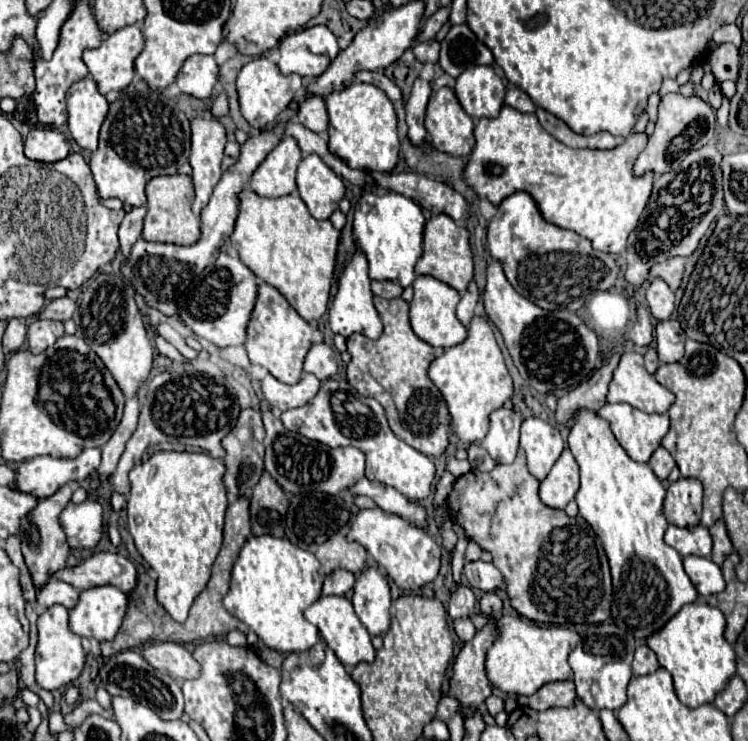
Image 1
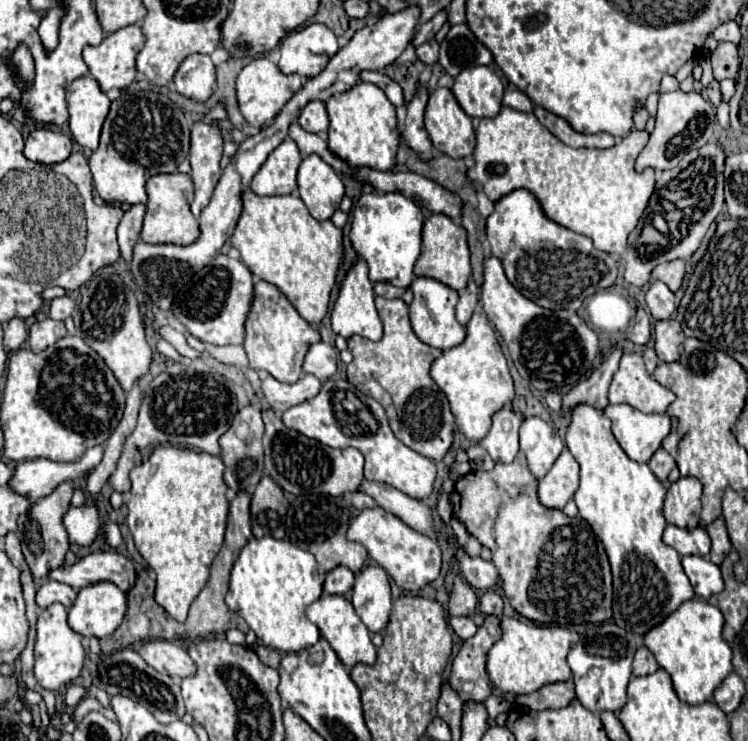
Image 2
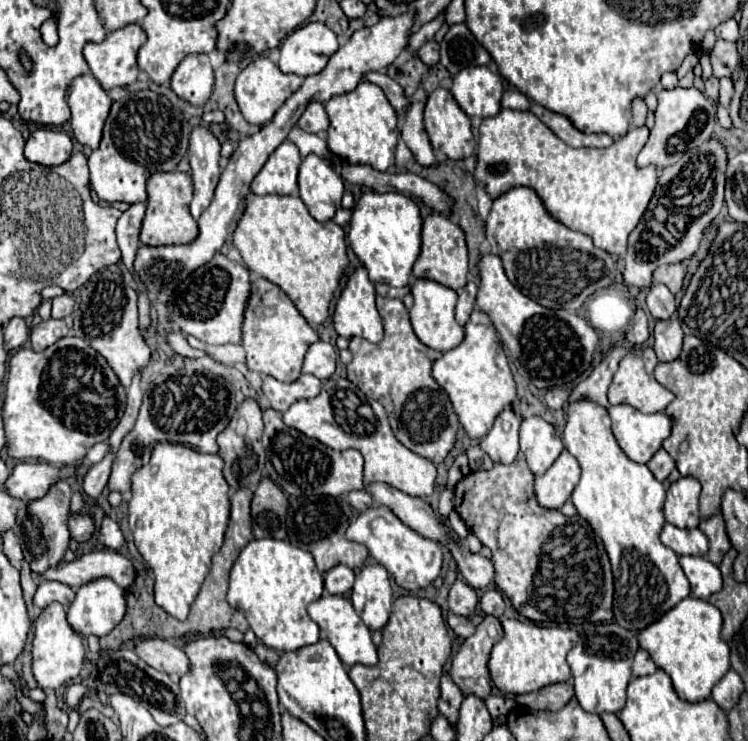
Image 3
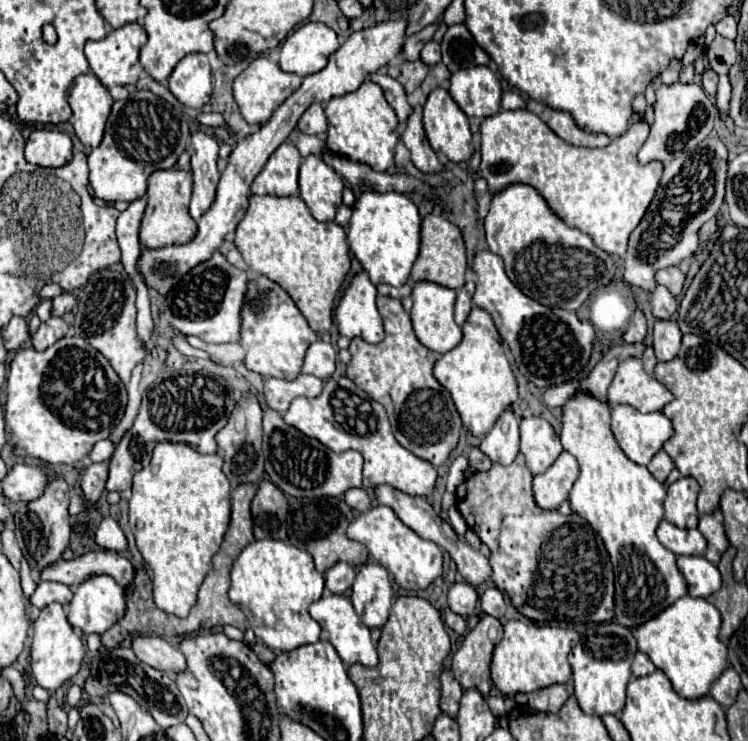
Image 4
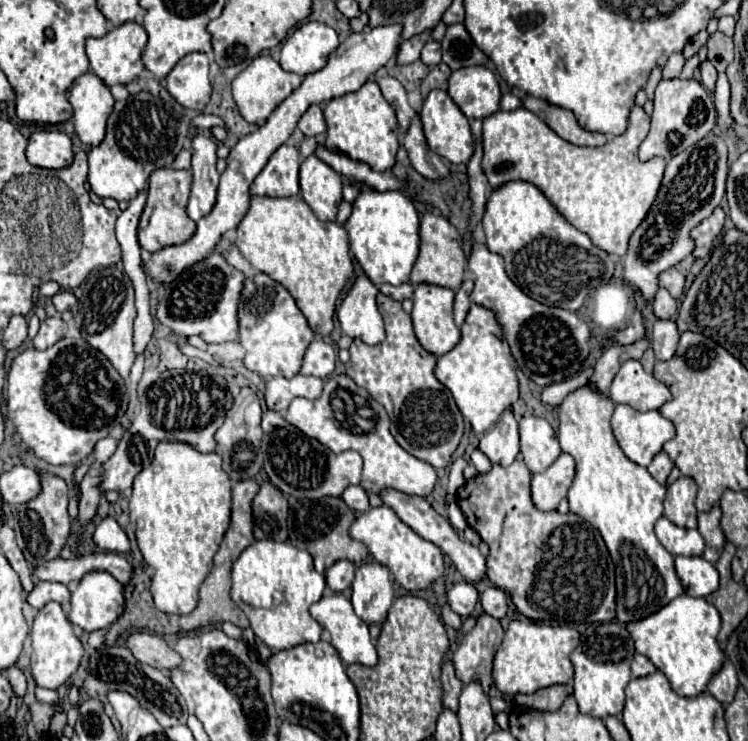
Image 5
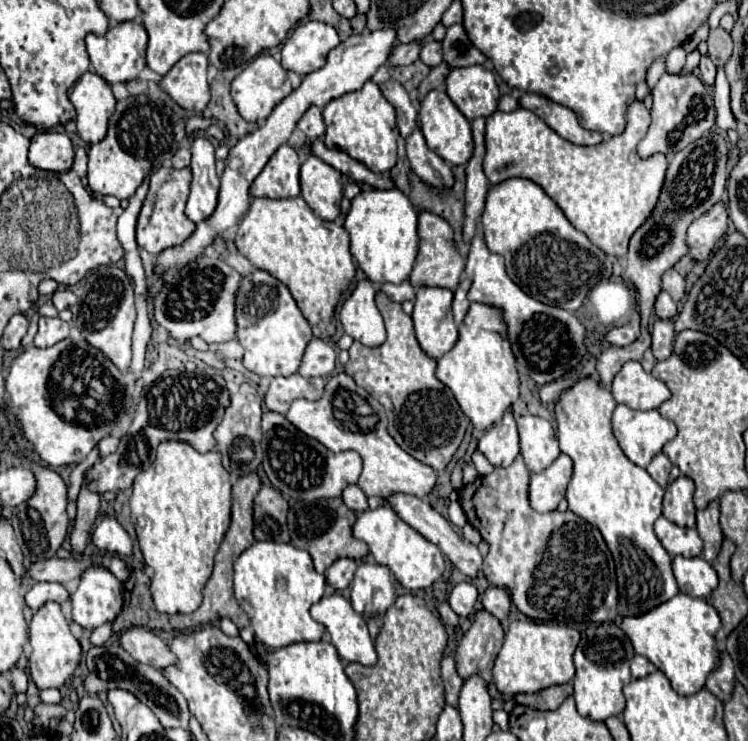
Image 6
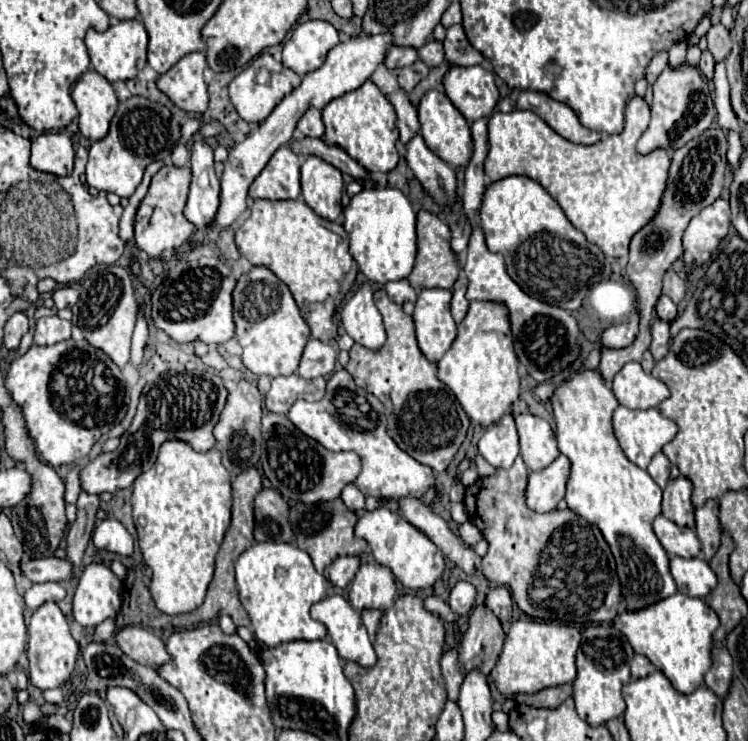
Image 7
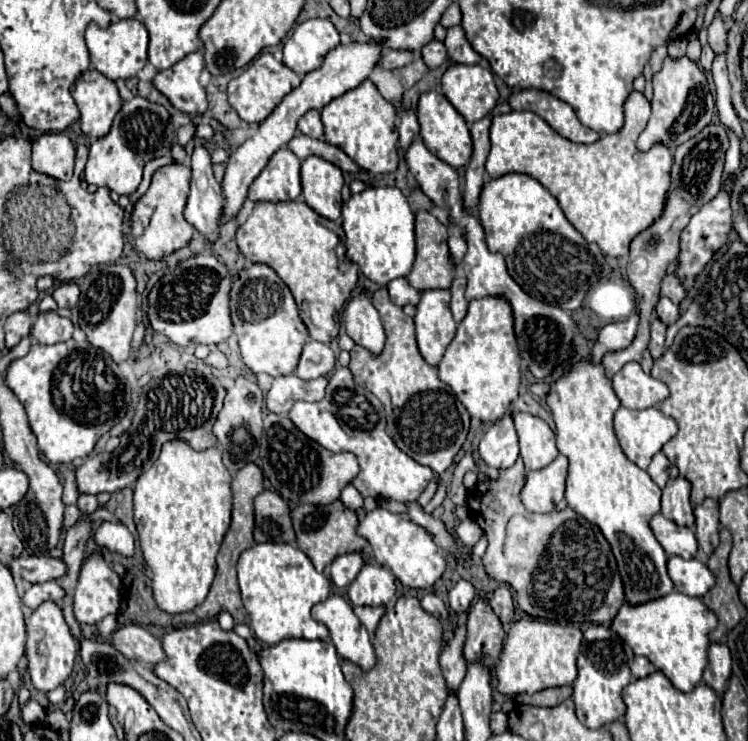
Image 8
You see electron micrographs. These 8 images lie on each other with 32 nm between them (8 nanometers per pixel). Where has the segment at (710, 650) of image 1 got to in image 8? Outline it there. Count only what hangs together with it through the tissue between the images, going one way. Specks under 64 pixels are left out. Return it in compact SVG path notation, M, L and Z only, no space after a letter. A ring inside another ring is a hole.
M672 592L664 600L652 600L644 608L620 608L612 628L630 644L636 656L646 656L680 692L692 692L708 666L708 634L716 628L716 614L700 600L682 592Z

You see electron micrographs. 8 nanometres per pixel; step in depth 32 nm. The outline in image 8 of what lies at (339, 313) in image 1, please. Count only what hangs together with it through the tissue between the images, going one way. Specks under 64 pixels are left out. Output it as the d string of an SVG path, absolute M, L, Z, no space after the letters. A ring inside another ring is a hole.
M362 290L358 296L354 296L346 304L342 316L346 332L356 344L368 348L372 354L382 352L386 336L380 322L380 314L374 308L368 290Z

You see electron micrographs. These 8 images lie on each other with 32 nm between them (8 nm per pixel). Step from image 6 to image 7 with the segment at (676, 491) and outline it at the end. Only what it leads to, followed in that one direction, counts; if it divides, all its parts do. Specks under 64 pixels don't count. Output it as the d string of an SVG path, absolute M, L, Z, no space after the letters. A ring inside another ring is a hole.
M684 476L670 480L664 488L662 498L662 516L672 520L678 526L694 528L694 506L690 502L692 496L692 482Z

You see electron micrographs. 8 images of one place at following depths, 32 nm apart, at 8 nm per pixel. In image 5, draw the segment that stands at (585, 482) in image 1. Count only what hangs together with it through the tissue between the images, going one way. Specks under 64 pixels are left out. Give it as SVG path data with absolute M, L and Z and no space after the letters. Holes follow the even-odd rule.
M582 386L568 394L558 410L560 446L576 460L576 478L568 492L570 512L600 532L612 556L616 566L616 620L620 624L644 620L684 594L684 586L674 568L674 556L654 534L654 524L662 516L666 488L620 450L610 428L614 404L606 394L596 392L592 386Z

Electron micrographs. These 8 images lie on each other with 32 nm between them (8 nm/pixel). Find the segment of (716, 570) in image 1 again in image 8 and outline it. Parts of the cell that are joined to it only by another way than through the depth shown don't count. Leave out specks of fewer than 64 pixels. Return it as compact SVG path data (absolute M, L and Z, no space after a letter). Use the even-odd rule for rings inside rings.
M670 556L668 574L672 576L676 590L686 596L702 598L716 584L716 578L708 566L696 558L684 560L680 556Z

